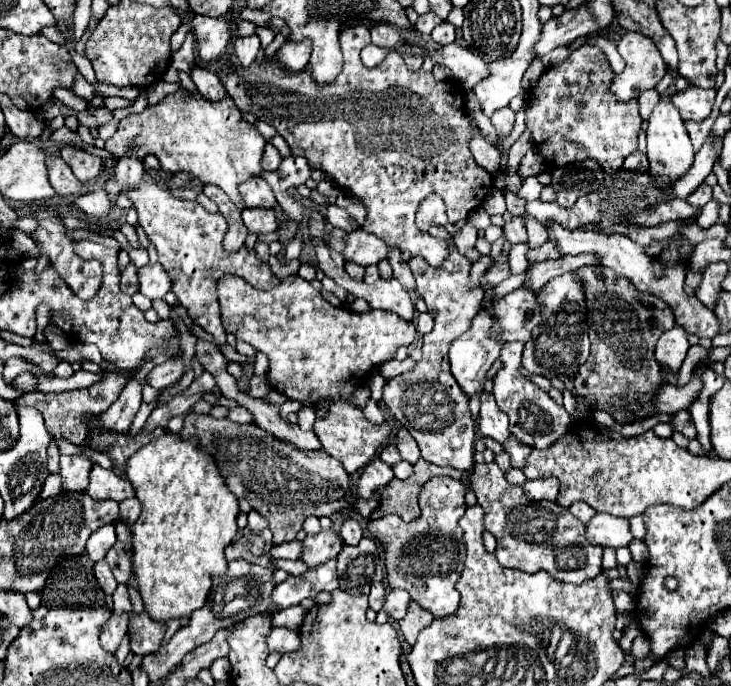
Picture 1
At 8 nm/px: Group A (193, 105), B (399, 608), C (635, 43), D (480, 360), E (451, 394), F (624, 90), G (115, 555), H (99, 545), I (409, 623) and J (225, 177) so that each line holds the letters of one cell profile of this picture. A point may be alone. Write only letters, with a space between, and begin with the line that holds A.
A J
B
C F
D
E
G
H
I

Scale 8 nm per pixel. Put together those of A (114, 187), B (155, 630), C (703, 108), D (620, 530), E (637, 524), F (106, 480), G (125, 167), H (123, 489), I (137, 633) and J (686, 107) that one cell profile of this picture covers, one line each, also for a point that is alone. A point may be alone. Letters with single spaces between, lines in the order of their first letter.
A G
B I
C J
D
E
F H

